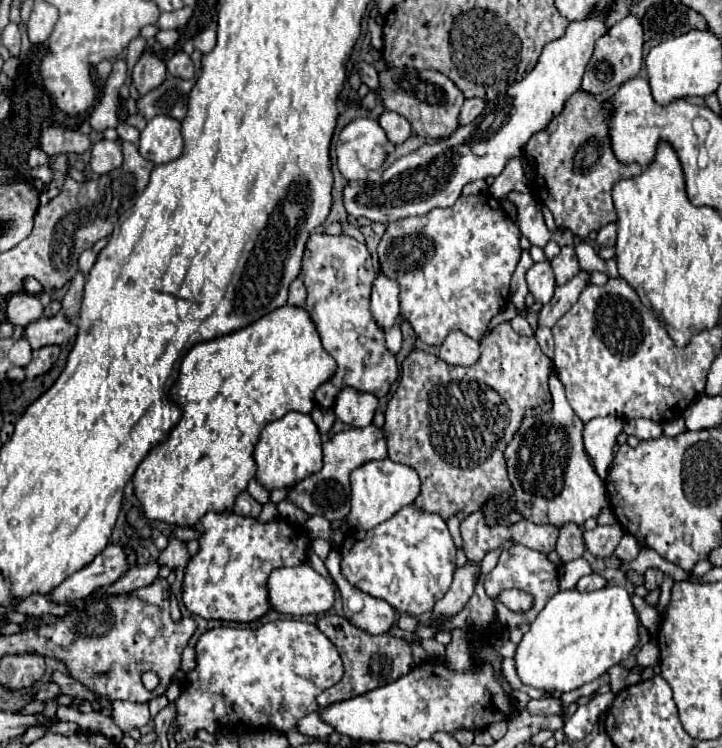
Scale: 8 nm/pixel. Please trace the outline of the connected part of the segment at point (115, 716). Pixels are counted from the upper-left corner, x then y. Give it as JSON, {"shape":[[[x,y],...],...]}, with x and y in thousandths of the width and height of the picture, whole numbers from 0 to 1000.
{"shape":[[[157,937],[154,940],[154,961],[169,973],[170,979],[194,975],[209,961],[204,940],[184,940],[181,937]]]}

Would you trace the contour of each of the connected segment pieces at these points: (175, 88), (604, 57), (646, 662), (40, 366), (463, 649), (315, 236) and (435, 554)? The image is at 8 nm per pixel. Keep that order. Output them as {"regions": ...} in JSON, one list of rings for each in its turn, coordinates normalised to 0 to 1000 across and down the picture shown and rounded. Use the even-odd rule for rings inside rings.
{"regions":[[[[231,100],[231,106],[220,116],[190,132],[193,154],[201,159],[212,159],[215,154],[234,154],[251,162],[259,151],[259,132],[267,114],[270,106],[248,106]]],[[[877,17],[866,20],[857,31],[852,31],[846,39],[841,39],[838,47],[832,47],[824,57],[821,76],[813,84],[810,103],[807,103],[807,122],[813,124],[843,124],[863,114],[866,108],[877,106],[891,84],[891,33],[888,25]]],[[[900,856],[893,861],[881,877],[881,884],[885,890],[904,892],[913,884],[913,865],[907,856]]],[[[68,461],[68,464],[57,464],[46,469],[46,480],[40,488],[35,488],[35,501],[37,507],[46,507],[51,501],[60,501],[71,493],[71,488],[79,483],[82,477],[82,464],[79,461]]],[[[625,841],[627,857],[619,865],[619,878],[616,889],[627,897],[650,897],[655,892],[655,876],[650,870],[650,860],[644,854],[644,844],[639,841]]],[[[431,311],[414,370],[425,384],[422,416],[439,437],[447,464],[467,485],[464,501],[436,523],[436,536],[445,544],[461,544],[464,528],[481,515],[530,531],[550,507],[550,483],[533,464],[533,443],[514,432],[511,397],[519,362],[508,330],[481,314]]],[[[572,675],[558,678],[542,694],[536,694],[536,697],[525,699],[522,705],[500,713],[500,718],[478,718],[475,726],[470,729],[472,766],[489,785],[494,785],[497,790],[503,790],[514,798],[533,801],[550,817],[566,820],[566,822],[575,822],[575,825],[597,817],[597,811],[625,785],[627,766],[630,766],[630,737],[633,734],[627,729],[619,699],[608,689],[580,683]]]]}

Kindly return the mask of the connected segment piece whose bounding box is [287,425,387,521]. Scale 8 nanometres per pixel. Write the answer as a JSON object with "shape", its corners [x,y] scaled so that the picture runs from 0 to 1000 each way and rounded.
{"shape":[[[508,568],[500,574],[481,574],[470,576],[461,584],[456,584],[447,595],[450,622],[445,630],[428,635],[425,640],[414,643],[409,651],[398,656],[398,670],[411,675],[414,680],[425,683],[428,689],[445,689],[453,697],[472,697],[481,691],[486,680],[486,654],[483,654],[483,635],[492,624],[514,616],[514,614],[533,614],[536,611],[536,592],[528,574],[519,568]]]}

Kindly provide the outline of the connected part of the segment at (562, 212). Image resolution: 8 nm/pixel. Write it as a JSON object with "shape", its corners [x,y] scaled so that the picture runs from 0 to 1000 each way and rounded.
{"shape":[[[799,122],[780,143],[780,148],[758,167],[758,172],[741,178],[730,197],[727,210],[735,213],[738,250],[744,269],[755,271],[774,306],[788,306],[802,320],[813,322],[819,309],[855,295],[855,285],[846,266],[846,253],[855,242],[882,237],[891,226],[885,218],[863,221],[852,213],[843,191],[843,172],[838,167],[841,138],[819,132],[813,124]]]}

